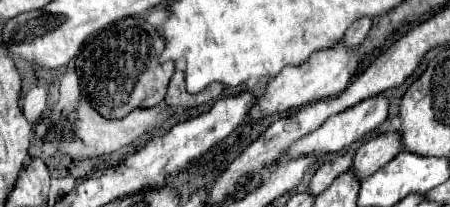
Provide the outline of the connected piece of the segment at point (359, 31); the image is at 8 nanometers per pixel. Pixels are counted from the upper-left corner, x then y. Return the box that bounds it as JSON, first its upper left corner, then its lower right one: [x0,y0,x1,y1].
[343,18,373,50]

